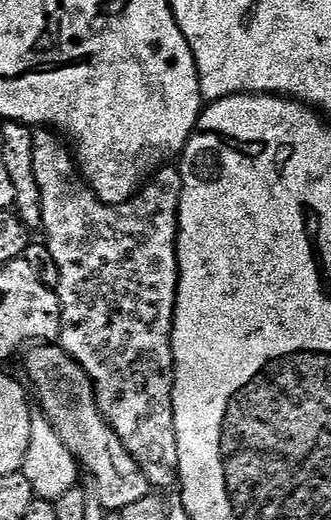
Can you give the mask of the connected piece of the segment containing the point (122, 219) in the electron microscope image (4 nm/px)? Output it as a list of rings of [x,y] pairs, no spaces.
[[[33,131],[33,174],[37,174],[37,186],[41,189],[41,206],[43,207],[42,231],[47,232],[45,243],[49,254],[53,254],[53,262],[57,262],[59,271],[59,300],[63,304],[63,325],[58,343],[85,370],[95,388],[97,406],[110,426],[121,438],[125,450],[133,454],[137,463],[144,466],[159,464],[159,484],[163,488],[176,487],[179,484],[179,455],[177,454],[177,434],[175,433],[175,415],[173,414],[173,390],[175,389],[175,359],[171,345],[171,332],[175,329],[175,299],[179,289],[179,203],[181,202],[181,174],[178,167],[164,166],[151,177],[142,190],[135,193],[123,204],[106,204],[95,197],[95,191],[87,185],[73,155],[72,149],[54,131]]]

